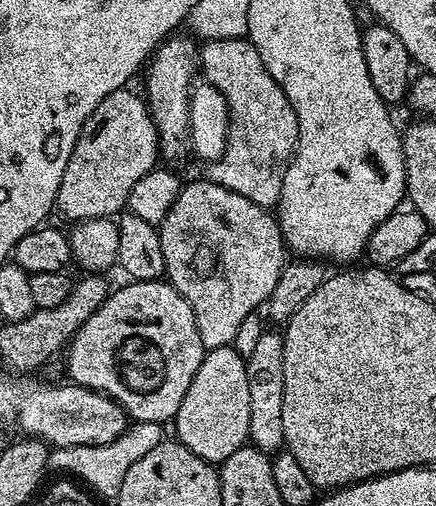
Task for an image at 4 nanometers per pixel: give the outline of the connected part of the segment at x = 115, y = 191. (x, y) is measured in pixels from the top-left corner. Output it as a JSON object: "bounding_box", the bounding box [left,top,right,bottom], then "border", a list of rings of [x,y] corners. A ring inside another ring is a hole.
{"bounding_box":[55,88,159,224],"border":[[[131,88],[109,92],[109,96],[93,108],[93,116],[85,120],[81,136],[77,136],[77,144],[69,156],[69,164],[65,164],[65,176],[61,176],[61,188],[57,188],[55,201],[58,213],[63,213],[71,224],[118,215],[126,207],[129,192],[133,192],[137,180],[156,169],[159,161],[159,133],[146,101],[140,95],[138,98]]]}

